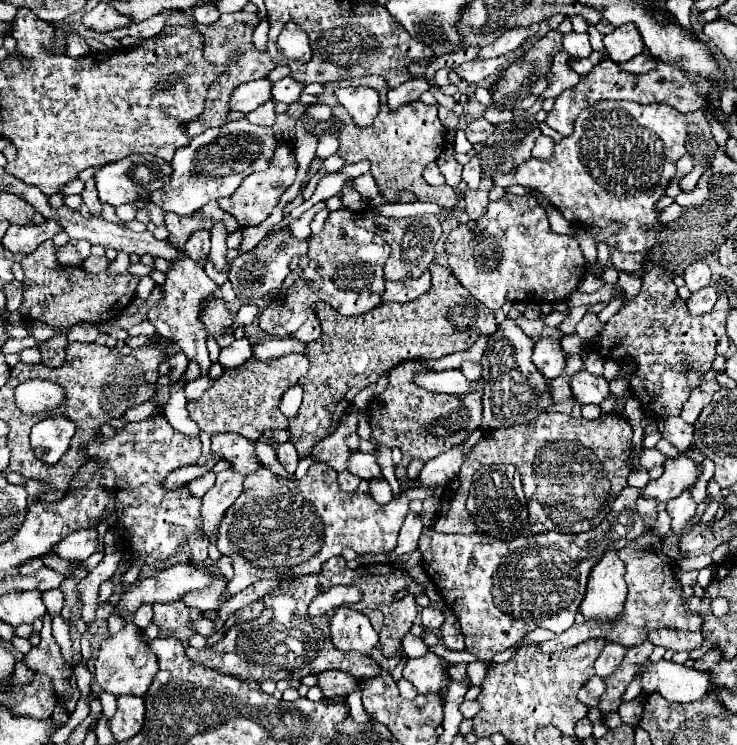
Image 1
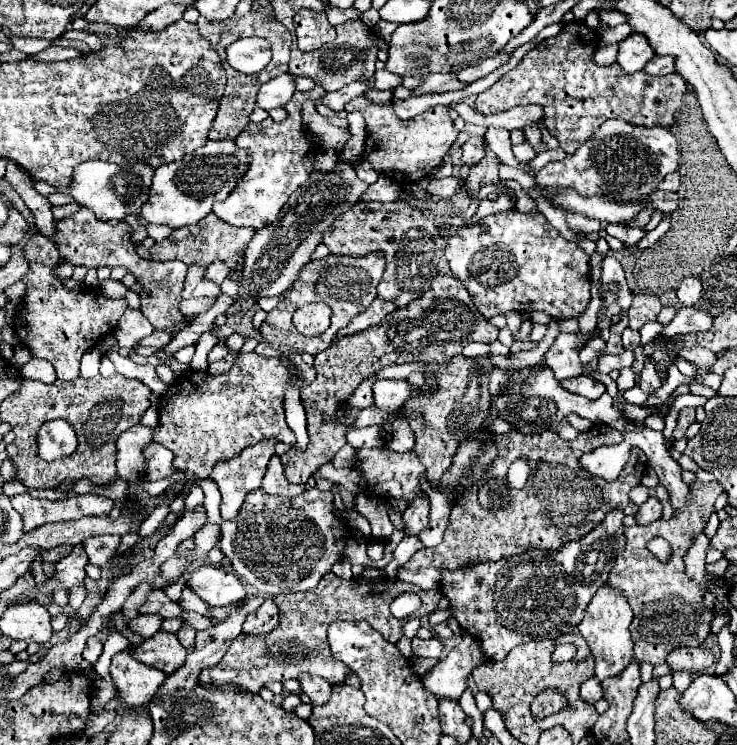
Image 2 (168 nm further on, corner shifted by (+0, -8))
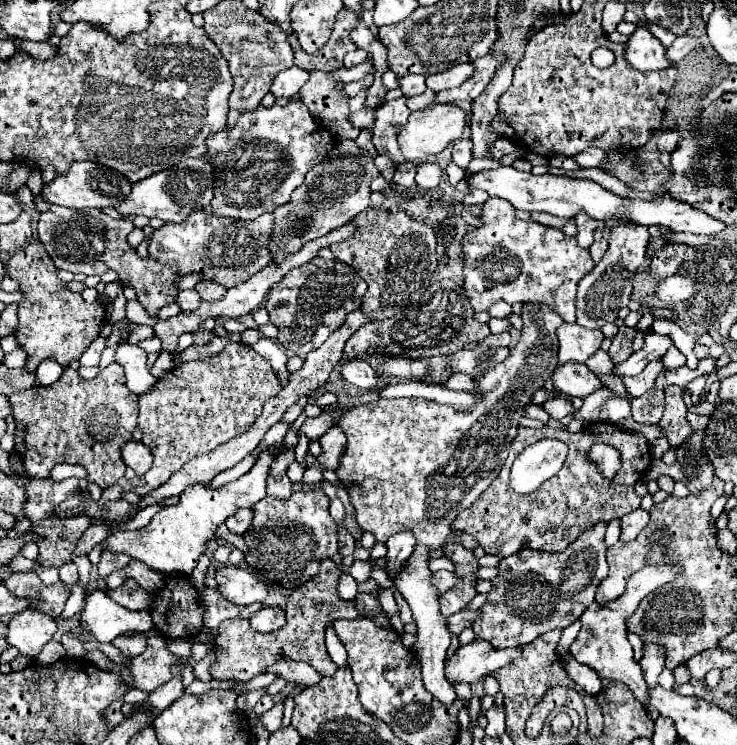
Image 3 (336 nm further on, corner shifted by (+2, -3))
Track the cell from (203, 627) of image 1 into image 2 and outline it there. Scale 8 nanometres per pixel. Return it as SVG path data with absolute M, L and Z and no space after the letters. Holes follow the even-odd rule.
M185 622L185 624L181 626L181 630L177 632L177 638L181 640L181 644L183 644L185 648L191 648L191 646L195 644L195 642L193 642L193 640L195 640L195 632L197 632L197 630L195 630L191 624Z

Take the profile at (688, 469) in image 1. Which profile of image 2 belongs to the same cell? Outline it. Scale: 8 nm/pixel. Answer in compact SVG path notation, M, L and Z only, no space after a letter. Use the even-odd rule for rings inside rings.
M649 496L637 510L635 518L637 518L637 524L649 524L649 522L655 522L661 518L661 510L663 510L663 502L655 496Z

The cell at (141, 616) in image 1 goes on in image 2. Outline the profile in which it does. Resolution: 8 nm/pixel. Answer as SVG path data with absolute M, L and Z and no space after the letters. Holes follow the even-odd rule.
M137 616L133 622L129 622L129 628L143 636L143 638L149 638L153 636L155 632L159 632L161 628L161 618L159 616Z

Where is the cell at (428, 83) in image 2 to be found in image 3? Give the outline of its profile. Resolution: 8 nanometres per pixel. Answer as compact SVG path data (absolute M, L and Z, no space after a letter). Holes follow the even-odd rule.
M407 75L407 77L399 77L399 89L403 91L405 97L413 97L413 95L421 95L427 87L425 87L425 75Z

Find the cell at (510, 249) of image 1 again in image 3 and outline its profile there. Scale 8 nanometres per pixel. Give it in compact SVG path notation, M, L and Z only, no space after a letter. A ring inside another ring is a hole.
M491 197L483 203L481 211L483 227L471 229L465 235L463 241L463 253L465 253L465 295L469 297L469 303L473 311L487 311L495 301L505 303L527 303L527 301L541 301L549 305L557 315L563 317L567 323L575 323L575 293L577 285L587 275L595 263L587 249L579 247L573 237L567 237L561 229L547 227L535 221L521 221L515 217L513 205L509 205L503 199Z

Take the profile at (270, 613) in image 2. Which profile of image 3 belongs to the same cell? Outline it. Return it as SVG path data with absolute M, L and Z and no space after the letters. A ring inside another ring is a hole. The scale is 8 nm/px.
M263 607L251 619L251 627L259 633L269 633L285 625L285 611L279 607Z

